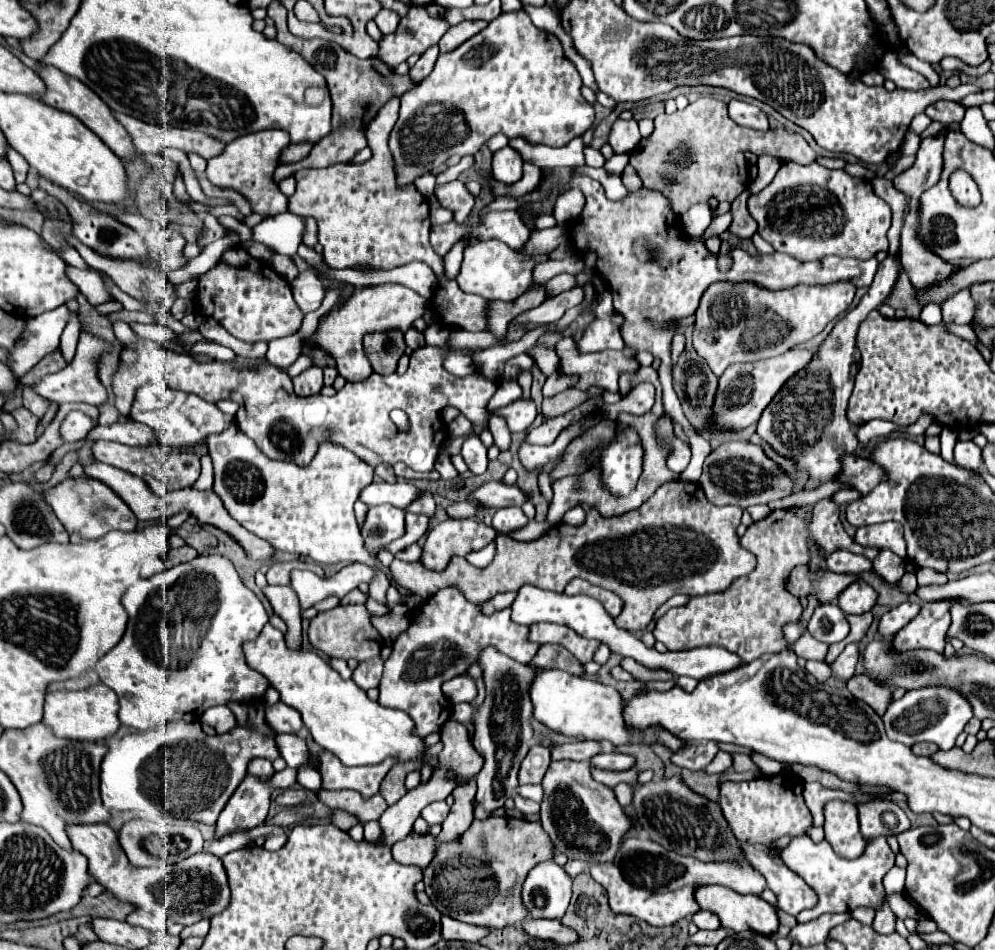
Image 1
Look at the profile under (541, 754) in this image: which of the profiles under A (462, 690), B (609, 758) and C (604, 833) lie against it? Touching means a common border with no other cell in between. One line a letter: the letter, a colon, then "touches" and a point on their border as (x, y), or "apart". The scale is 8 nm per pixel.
A: apart
B: apart
C: touches (545, 773)

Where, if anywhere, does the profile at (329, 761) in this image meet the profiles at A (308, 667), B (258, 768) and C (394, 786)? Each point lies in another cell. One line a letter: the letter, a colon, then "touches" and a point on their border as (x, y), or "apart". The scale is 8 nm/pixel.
A: touches (357, 765)
B: apart
C: touches (384, 777)

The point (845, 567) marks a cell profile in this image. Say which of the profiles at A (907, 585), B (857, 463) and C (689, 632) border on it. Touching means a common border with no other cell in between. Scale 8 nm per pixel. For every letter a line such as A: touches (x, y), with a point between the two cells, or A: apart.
A: apart
B: apart
C: touches (851, 551)

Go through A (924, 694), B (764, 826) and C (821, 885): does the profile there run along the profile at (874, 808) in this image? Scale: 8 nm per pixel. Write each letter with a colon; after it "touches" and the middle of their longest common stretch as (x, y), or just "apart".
A: apart
B: apart
C: touches (877, 837)

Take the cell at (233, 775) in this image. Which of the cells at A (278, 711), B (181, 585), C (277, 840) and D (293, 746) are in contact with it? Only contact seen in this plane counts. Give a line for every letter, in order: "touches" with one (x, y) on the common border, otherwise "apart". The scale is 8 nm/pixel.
A: touches (266, 721)
B: touches (163, 724)
C: apart
D: touches (276, 746)

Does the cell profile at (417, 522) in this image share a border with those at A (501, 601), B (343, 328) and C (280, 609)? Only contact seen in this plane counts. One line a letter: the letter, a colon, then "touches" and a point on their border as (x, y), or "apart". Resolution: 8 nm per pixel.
A: apart
B: apart
C: apart

